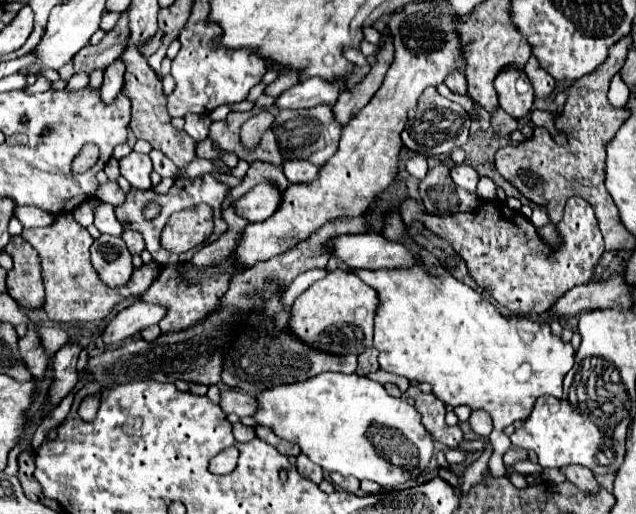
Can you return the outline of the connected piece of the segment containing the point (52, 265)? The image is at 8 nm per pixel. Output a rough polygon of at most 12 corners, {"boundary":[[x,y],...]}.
{"boundary":[[73,214],[21,232],[41,254],[43,310],[57,322],[101,322],[115,302],[143,296],[157,264],[125,288],[105,288],[91,234]]}

